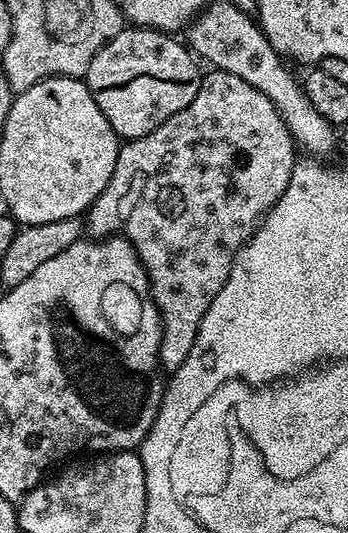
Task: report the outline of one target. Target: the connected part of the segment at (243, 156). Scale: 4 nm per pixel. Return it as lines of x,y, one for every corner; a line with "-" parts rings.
218,69
208,72
200,78
197,97
181,113
173,113
153,133
126,140
120,146
109,185
85,212
85,231
90,238
122,235
139,254
151,282
151,296
163,318
159,365
167,373
174,373
189,357
205,309
221,293
237,253
263,222
267,210
285,193
297,162
295,141
273,101
233,73

